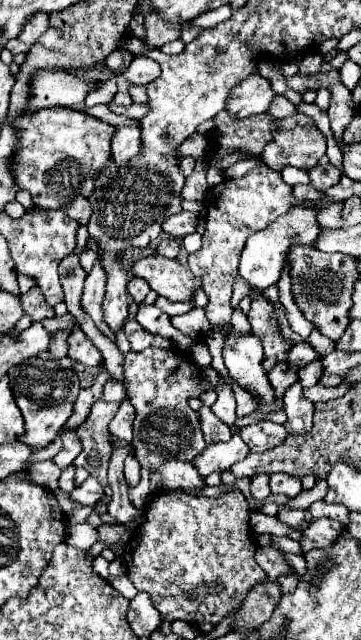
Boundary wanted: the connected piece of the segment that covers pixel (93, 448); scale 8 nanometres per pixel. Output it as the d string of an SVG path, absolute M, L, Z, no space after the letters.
M94 402L88 418L76 428L76 434L82 442L82 452L76 458L76 466L86 468L92 476L104 482L106 486L106 472L108 472L108 460L112 454L112 446L108 442L108 422L118 410L118 402Z

